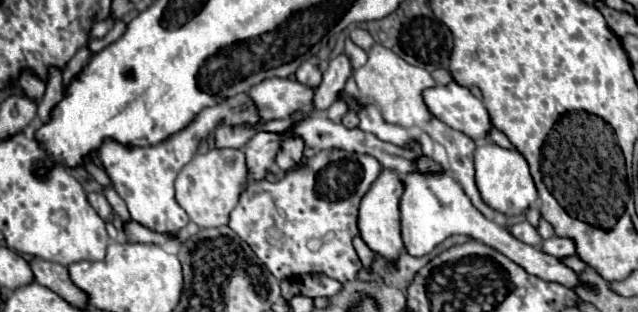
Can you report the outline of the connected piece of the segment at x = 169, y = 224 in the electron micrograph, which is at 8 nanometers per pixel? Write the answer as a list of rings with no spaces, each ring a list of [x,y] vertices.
[[[240,93],[236,97],[226,99],[220,105],[204,109],[186,129],[174,133],[166,141],[154,147],[124,147],[114,141],[106,141],[98,157],[110,175],[116,193],[126,201],[130,217],[138,221],[140,225],[146,225],[148,229],[154,229],[156,233],[176,233],[178,229],[188,225],[186,211],[176,203],[174,199],[174,179],[180,173],[180,169],[196,155],[196,149],[202,139],[206,139],[218,125],[230,125],[230,127],[254,127],[262,123],[254,101],[250,101],[248,93]]]

